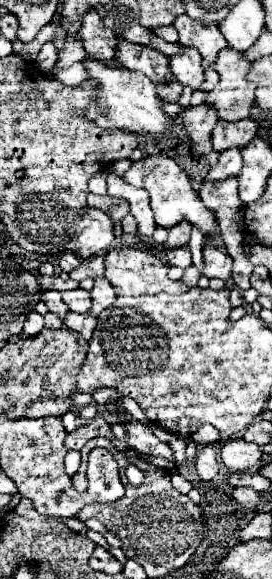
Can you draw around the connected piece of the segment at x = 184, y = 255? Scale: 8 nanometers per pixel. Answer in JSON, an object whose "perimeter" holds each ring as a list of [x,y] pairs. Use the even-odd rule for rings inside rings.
{"perimeter":[[[187,246],[169,250],[169,252],[167,252],[167,258],[169,258],[169,264],[171,264],[171,266],[179,266],[179,268],[183,268],[183,270],[187,270],[187,268],[191,266],[191,252],[189,252]]]}

